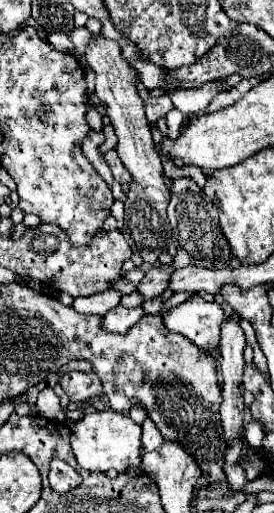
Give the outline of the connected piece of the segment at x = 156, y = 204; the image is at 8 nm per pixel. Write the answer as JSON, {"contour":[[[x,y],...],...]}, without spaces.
{"contour":[[[100,32],[92,34],[92,40],[88,42],[84,54],[86,62],[96,72],[96,96],[106,104],[106,116],[110,118],[118,136],[116,152],[132,176],[128,198],[124,202],[126,216],[122,234],[124,238],[128,238],[134,254],[140,254],[142,260],[148,264],[156,264],[158,256],[168,250],[168,240],[172,234],[166,216],[170,192],[162,174],[160,154],[154,150],[150,122],[144,114],[146,106],[136,88],[136,84],[140,82],[140,74],[136,74],[136,70],[132,70],[132,66],[128,66],[128,62],[120,58],[120,46],[116,46],[116,42],[108,42],[108,38],[100,38]]]}

